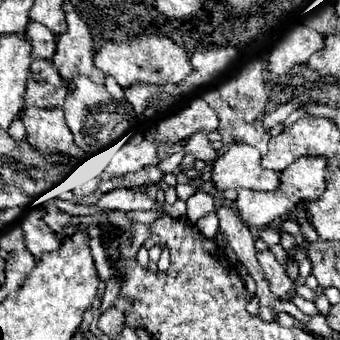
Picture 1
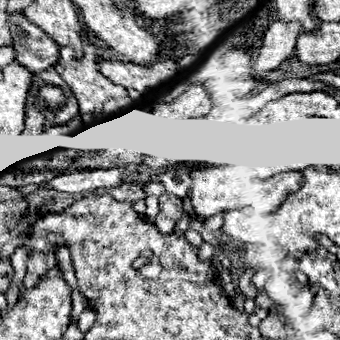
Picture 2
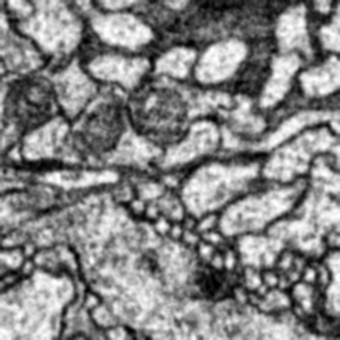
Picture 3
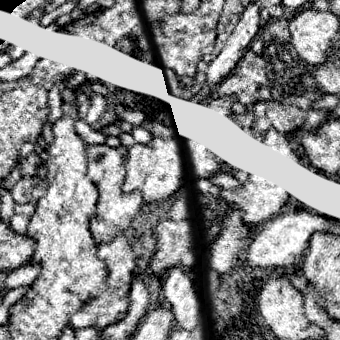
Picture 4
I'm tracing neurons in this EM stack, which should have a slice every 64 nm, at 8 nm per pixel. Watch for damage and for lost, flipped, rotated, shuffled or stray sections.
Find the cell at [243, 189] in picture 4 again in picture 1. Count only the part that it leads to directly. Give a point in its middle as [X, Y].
[157, 60]

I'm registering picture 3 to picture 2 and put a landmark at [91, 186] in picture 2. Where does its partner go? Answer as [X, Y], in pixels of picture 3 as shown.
[98, 183]

